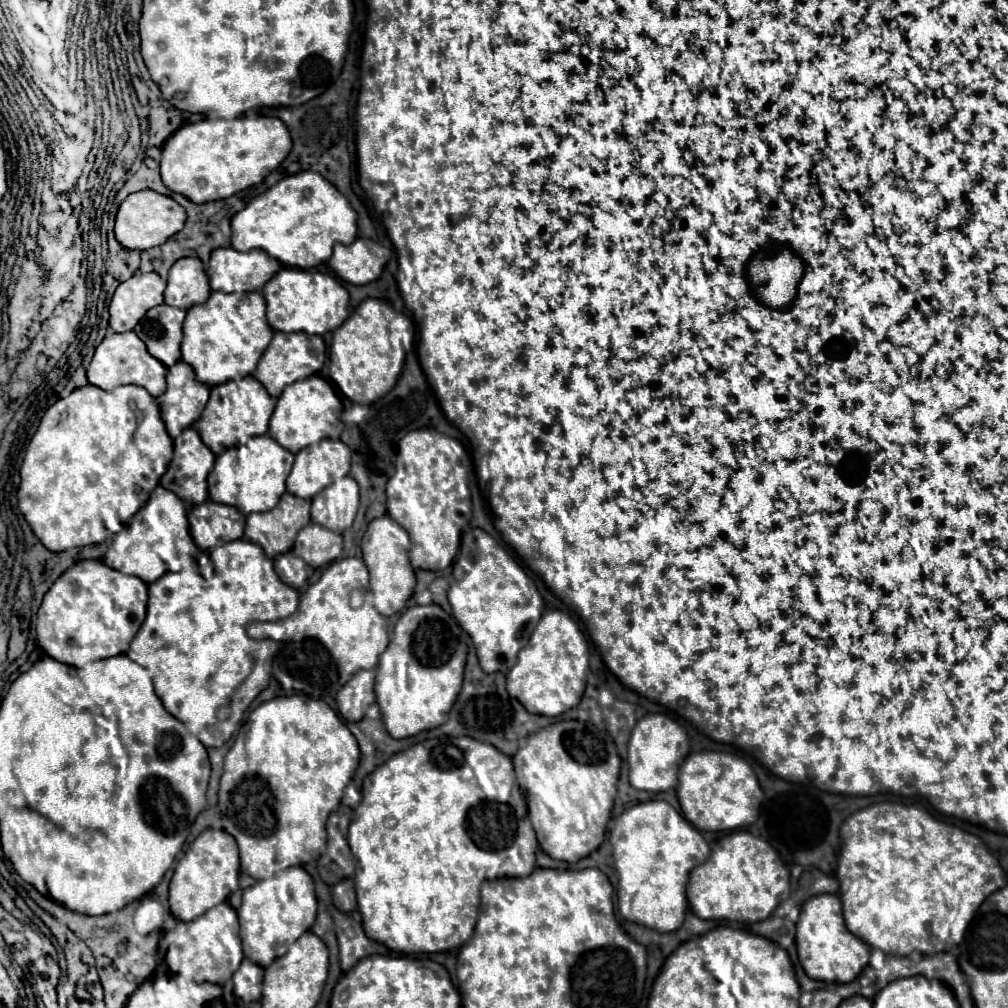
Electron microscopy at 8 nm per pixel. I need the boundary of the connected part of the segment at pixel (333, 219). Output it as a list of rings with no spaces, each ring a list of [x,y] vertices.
[[[311,170],[279,180],[231,218],[231,246],[235,250],[259,248],[287,266],[305,270],[327,262],[335,244],[351,244],[355,238],[357,212],[331,182]]]

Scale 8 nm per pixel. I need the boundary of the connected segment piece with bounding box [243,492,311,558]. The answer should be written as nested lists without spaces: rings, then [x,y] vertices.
[[[285,492],[273,510],[246,516],[243,538],[259,544],[271,558],[285,554],[291,550],[297,532],[311,522],[309,508],[311,500]]]

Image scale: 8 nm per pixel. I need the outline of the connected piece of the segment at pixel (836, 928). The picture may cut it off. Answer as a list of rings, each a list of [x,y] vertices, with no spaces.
[[[817,894],[811,896],[801,910],[801,918],[797,922],[797,952],[799,962],[809,978],[823,982],[851,982],[867,966],[871,948],[847,930],[839,896]]]

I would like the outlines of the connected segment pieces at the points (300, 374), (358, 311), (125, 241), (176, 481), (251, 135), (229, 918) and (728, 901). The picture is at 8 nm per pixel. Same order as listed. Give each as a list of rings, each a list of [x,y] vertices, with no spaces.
[[[275,332],[269,348],[265,350],[265,354],[261,356],[257,370],[253,372],[253,376],[265,386],[265,390],[273,396],[279,398],[279,394],[283,392],[283,388],[287,384],[293,384],[297,380],[303,380],[311,374],[317,374],[325,364],[325,344],[323,338],[319,336],[307,336],[305,332],[297,332],[297,334],[285,334],[285,332]]]
[[[367,298],[351,312],[347,322],[343,322],[343,326],[339,326],[339,330],[333,332],[333,342],[329,350],[329,376],[351,402],[371,404],[383,398],[383,394],[387,394],[387,390],[395,386],[402,372],[407,350],[413,348],[413,323],[403,313],[395,311],[387,301]]]
[[[141,190],[135,194],[129,194],[127,200],[119,206],[117,222],[115,222],[115,238],[121,246],[129,250],[149,250],[155,246],[161,246],[177,234],[183,228],[185,222],[185,210],[169,196],[157,194],[153,190]]]
[[[187,428],[175,438],[175,456],[161,478],[161,486],[191,506],[203,504],[207,500],[207,474],[213,462],[215,454],[203,444],[197,430]]]
[[[243,116],[233,120],[201,120],[181,126],[163,146],[163,184],[195,204],[223,200],[263,182],[291,152],[291,136],[279,118]]]
[[[227,902],[207,910],[197,920],[177,922],[177,926],[169,934],[169,940],[171,940],[171,944],[169,944],[169,950],[165,956],[169,970],[175,974],[181,974],[181,976],[189,976],[195,982],[225,984],[243,960],[237,911],[231,908]]]
[[[735,830],[723,836],[711,850],[705,864],[691,870],[687,900],[691,910],[705,920],[765,920],[779,902],[789,896],[789,870],[775,848],[747,830]]]

